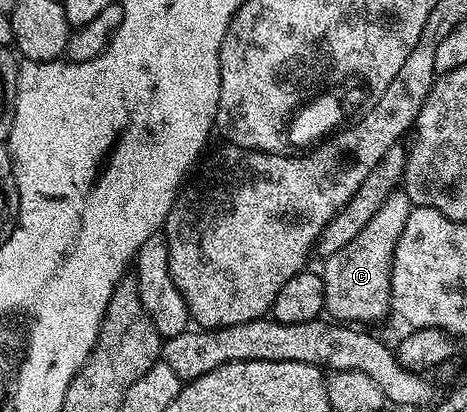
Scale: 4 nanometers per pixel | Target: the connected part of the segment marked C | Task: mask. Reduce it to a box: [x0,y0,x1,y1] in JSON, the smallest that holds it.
[320,189,412,325]

